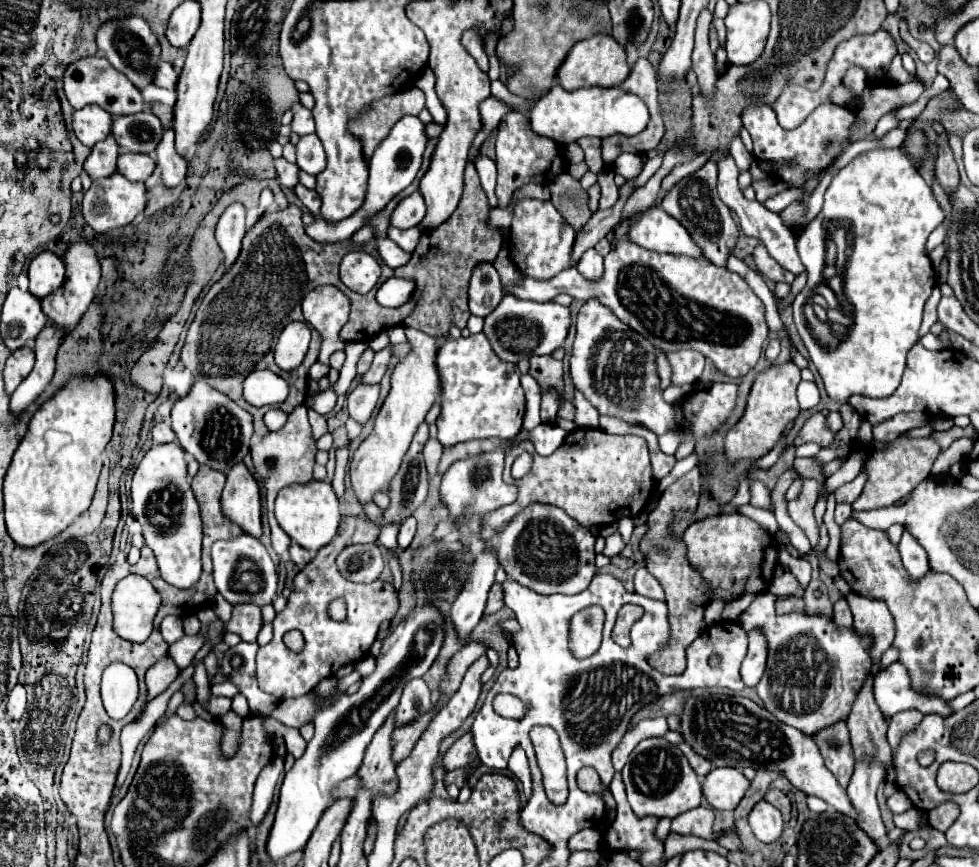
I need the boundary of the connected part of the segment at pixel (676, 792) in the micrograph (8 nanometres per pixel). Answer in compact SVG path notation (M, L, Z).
M646 738L630 754L622 768L626 794L636 816L676 818L678 814L702 804L702 784L698 774L688 764L686 756L666 738Z

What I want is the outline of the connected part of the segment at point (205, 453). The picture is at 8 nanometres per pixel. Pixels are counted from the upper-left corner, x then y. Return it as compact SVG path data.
M194 382L190 392L172 408L172 430L176 432L180 446L200 464L220 472L228 472L248 454L254 424L252 414L240 408L232 398L214 390L206 382Z

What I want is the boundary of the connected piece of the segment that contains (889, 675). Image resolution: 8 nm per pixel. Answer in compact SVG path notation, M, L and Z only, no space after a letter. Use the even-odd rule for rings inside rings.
M900 662L874 674L874 698L886 718L908 708L916 708L922 714L950 714L950 708L942 698L920 698L920 694L910 688L908 674Z

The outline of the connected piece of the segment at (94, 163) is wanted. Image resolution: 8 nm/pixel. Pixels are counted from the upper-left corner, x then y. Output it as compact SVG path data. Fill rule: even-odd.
M108 136L104 142L98 142L90 156L86 158L84 162L84 170L88 172L88 176L92 180L98 180L98 178L106 178L106 176L112 176L116 172L116 158L118 158L118 146L114 142L112 136Z

